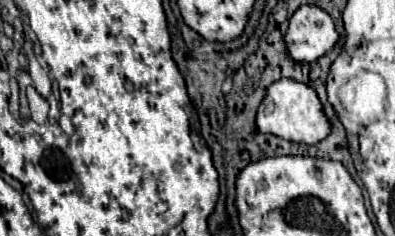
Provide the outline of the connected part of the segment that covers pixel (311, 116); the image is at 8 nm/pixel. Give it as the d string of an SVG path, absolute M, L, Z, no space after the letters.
M286 78L268 86L266 96L256 112L256 128L262 134L274 134L284 140L302 142L302 144L316 144L330 134L330 122L320 108L320 100L316 92L306 84Z

